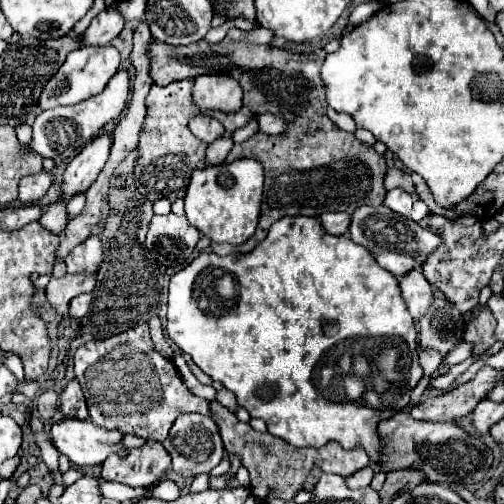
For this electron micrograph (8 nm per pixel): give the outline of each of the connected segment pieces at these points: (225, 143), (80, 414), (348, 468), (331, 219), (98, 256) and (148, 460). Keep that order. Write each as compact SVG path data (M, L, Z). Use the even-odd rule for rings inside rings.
M217 138L215 142L211 142L207 146L207 164L211 164L211 166L221 164L227 158L231 148L233 148L233 140L231 138Z
M71 380L69 386L63 390L63 394L61 394L61 410L69 418L79 418L79 420L89 418L85 396L83 396L83 390L81 390L77 380Z
M211 400L209 410L211 410L213 420L217 422L225 450L241 458L241 466L247 468L251 476L251 494L259 498L261 502L267 502L269 496L279 498L283 502L293 500L295 494L305 488L305 482L313 466L319 466L323 472L339 472L341 476L347 478L370 463L369 456L362 448L347 451L343 450L339 444L327 444L323 448L293 448L291 444L283 442L281 438L271 436L269 432L257 432L249 424L239 422L235 414L223 408L217 400Z
M327 212L321 216L321 224L329 234L345 234L351 224L349 212Z
M97 236L87 238L87 242L81 242L75 246L75 250L65 260L67 272L71 274L95 274L103 264L103 242Z
M149 440L141 448L131 448L127 458L119 458L117 454L111 454L103 462L101 476L111 482L121 482L130 487L147 488L150 484L159 482L159 476L163 476L171 468L171 458L165 452L165 448Z

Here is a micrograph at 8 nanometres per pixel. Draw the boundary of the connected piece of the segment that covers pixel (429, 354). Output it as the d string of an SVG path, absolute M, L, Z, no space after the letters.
M421 350L419 354L419 364L425 374L433 374L443 362L443 356L437 350Z

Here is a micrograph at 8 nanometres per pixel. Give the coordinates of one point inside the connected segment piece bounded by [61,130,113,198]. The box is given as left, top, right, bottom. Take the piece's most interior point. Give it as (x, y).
(85, 167)

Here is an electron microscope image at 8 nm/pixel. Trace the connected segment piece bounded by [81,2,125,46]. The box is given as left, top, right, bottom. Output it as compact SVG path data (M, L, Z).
M113 2L111 8L105 8L101 14L97 14L93 18L93 22L89 24L89 28L83 32L83 44L111 44L111 40L115 36L119 36L119 32L125 26L125 18L115 10L119 2Z

